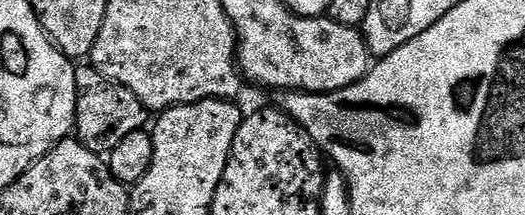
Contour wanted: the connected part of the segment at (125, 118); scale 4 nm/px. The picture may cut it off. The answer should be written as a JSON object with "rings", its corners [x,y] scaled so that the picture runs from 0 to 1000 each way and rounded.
{"rings":[[[158,293],[143,326],[143,363],[147,367],[147,498],[143,502],[143,595],[141,633],[156,674],[170,684],[190,721],[204,721],[211,693],[223,684],[230,647],[238,628],[270,605],[284,563],[284,512],[272,493],[269,460],[261,460],[261,442],[253,442],[253,423],[246,423],[236,395],[225,395],[221,377],[206,377],[194,340],[187,340],[171,298]]]}

